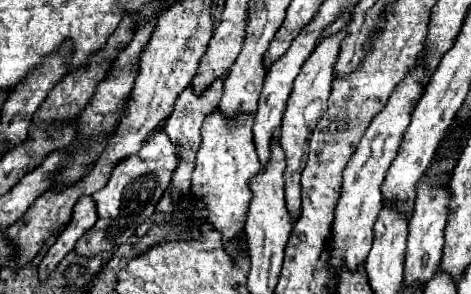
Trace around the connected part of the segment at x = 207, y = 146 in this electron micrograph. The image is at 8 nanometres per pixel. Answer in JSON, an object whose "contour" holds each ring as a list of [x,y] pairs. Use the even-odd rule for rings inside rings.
{"contour":[[[218,108],[210,112],[202,124],[202,144],[198,148],[196,166],[192,172],[192,192],[206,202],[210,210],[208,220],[218,232],[224,234],[230,254],[236,254],[238,248],[246,252],[246,244],[236,244],[236,236],[244,230],[246,210],[252,198],[248,180],[262,168],[252,136],[254,118],[256,114],[248,112],[238,112],[234,116],[226,116]]]}

